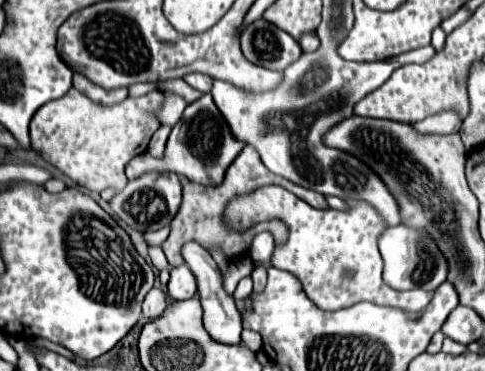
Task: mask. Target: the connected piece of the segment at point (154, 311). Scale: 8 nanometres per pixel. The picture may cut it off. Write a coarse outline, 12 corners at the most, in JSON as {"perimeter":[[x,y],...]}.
{"perimeter":[[158,287],[142,303],[146,319],[160,317],[168,297]]}

